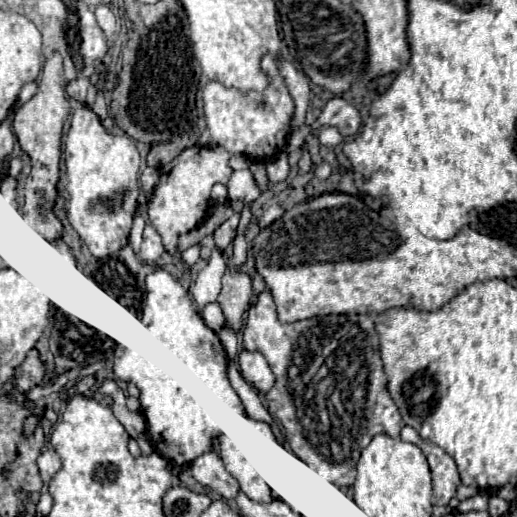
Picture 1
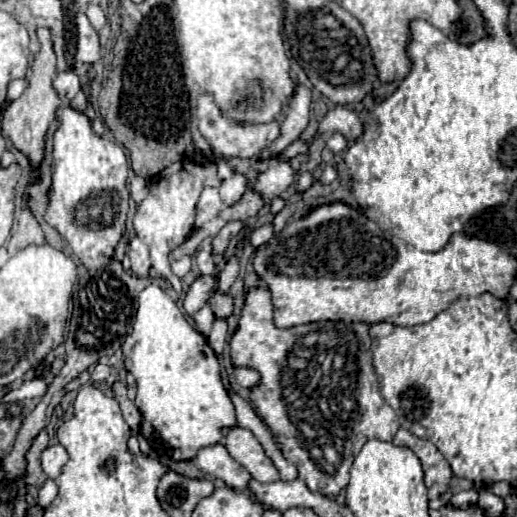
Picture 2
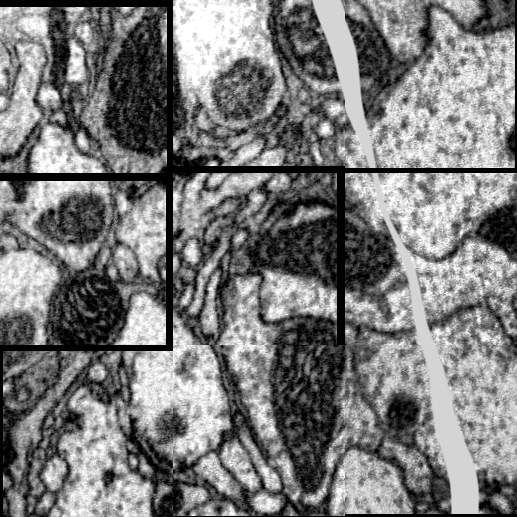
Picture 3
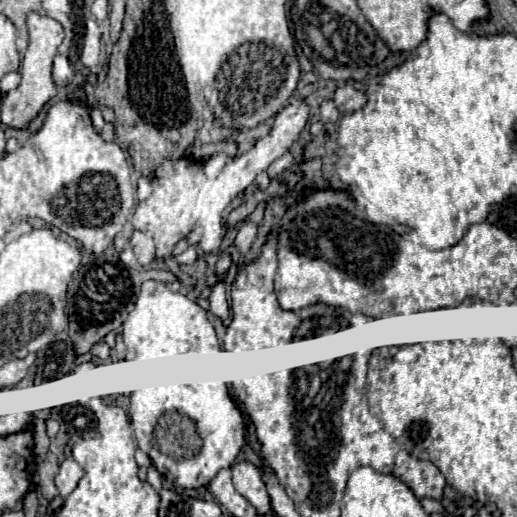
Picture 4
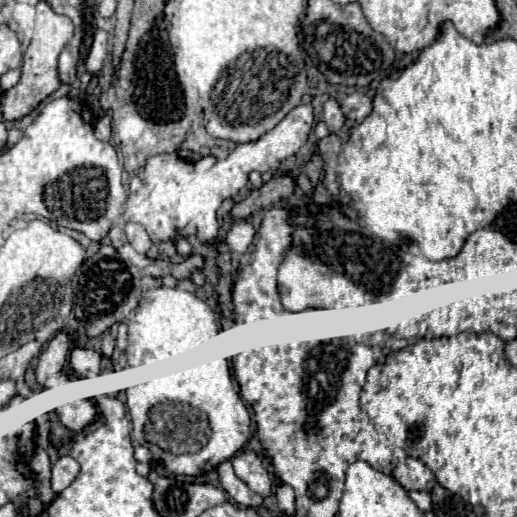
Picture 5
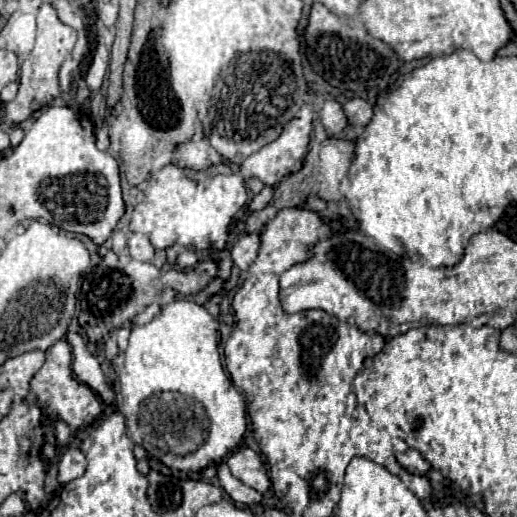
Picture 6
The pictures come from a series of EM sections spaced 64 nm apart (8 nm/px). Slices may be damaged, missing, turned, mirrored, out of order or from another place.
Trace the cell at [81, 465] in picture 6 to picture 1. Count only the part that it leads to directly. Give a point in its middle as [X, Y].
[50, 462]

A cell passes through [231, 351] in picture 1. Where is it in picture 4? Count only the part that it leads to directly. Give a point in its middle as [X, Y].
[220, 308]

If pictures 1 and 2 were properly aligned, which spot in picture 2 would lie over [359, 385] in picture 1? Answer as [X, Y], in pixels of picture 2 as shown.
[353, 390]

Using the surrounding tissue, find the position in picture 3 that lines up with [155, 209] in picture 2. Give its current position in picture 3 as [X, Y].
[140, 218]

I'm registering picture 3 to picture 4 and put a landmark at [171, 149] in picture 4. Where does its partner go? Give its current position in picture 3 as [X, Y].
[151, 168]

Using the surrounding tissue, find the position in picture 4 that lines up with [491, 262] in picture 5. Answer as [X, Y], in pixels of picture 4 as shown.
[493, 253]

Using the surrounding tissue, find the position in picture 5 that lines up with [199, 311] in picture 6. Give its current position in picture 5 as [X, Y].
[198, 302]

